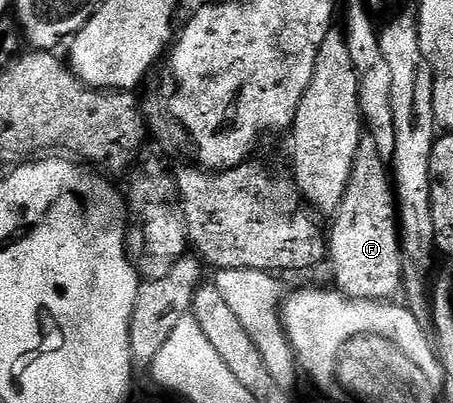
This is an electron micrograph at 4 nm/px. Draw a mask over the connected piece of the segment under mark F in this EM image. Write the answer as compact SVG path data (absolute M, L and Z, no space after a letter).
M364 136L359 141L345 194L341 196L341 204L337 204L330 222L331 230L329 226L326 240L329 247L329 263L331 262L331 270L335 273L334 285L348 298L390 299L390 294L400 289L405 259L399 233L393 178L389 173L388 163L381 156L381 152L377 152L375 142L370 136Z

